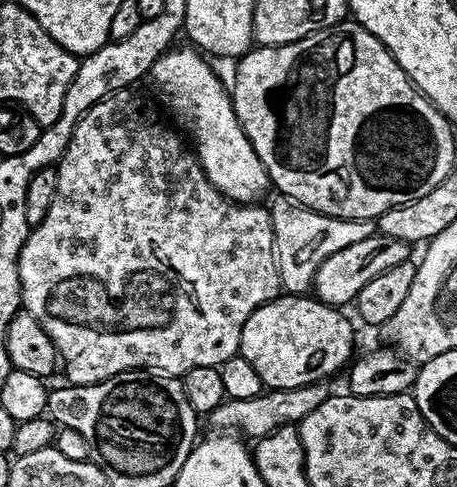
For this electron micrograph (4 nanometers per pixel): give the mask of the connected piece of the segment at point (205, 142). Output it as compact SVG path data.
M173 47L154 63L150 81L160 92L159 104L166 113L168 108L167 116L190 138L200 166L222 195L241 203L259 202L260 196L270 189L268 172L262 159L258 159L250 139L246 139L242 123L238 123L229 86L220 82L219 75L208 66L209 58L203 52L187 48Z

